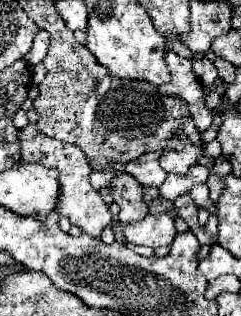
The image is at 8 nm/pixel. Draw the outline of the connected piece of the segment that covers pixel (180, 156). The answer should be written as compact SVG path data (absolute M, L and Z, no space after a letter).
M176 131L174 137L182 143L182 149L164 149L162 151L162 157L160 157L160 167L164 171L170 171L170 173L186 173L188 167L196 165L196 159L200 155L200 147L194 145L188 135L184 131Z

